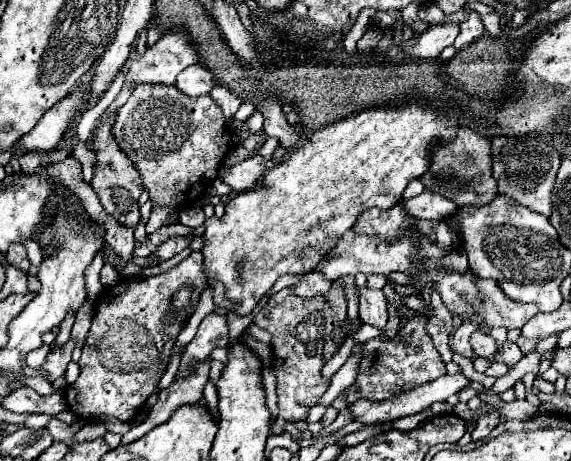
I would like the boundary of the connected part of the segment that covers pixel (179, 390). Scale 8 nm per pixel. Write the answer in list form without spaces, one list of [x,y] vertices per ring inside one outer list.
[[[196,364],[196,372],[186,378],[176,378],[166,390],[158,392],[158,400],[152,406],[148,418],[142,424],[136,424],[130,428],[128,434],[122,436],[122,444],[130,444],[138,438],[142,438],[152,428],[164,424],[170,418],[170,412],[174,412],[182,404],[196,404],[202,398],[202,388],[208,380],[210,364]]]

